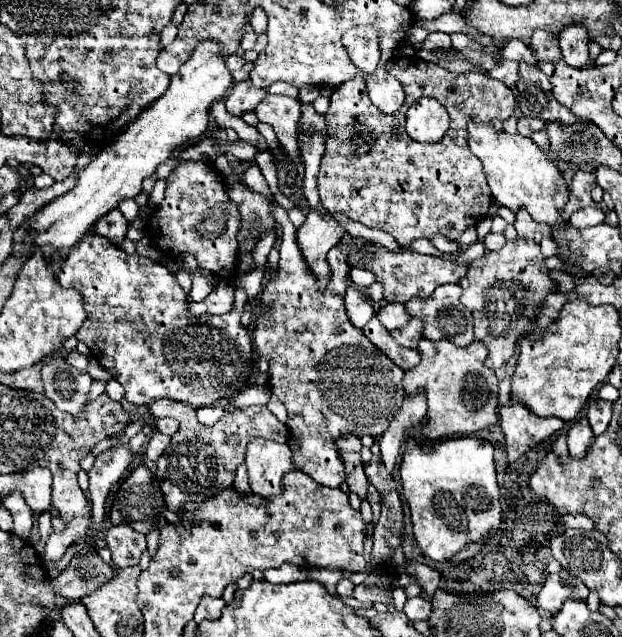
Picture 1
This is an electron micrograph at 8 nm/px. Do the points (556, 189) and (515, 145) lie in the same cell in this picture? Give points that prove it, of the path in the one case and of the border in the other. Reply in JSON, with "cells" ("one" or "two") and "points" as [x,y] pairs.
{"cells":"one","points":[[531,173]]}

